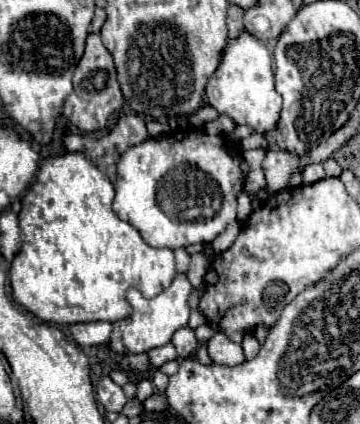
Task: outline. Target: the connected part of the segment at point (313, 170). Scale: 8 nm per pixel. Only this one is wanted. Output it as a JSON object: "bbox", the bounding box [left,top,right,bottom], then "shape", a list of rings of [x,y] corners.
{"bbox":[302,163,326,185],"shape":[[[314,163],[314,165],[308,165],[304,171],[302,171],[302,183],[304,185],[312,185],[320,179],[324,179],[326,173],[324,173],[324,167],[320,163]]]}

